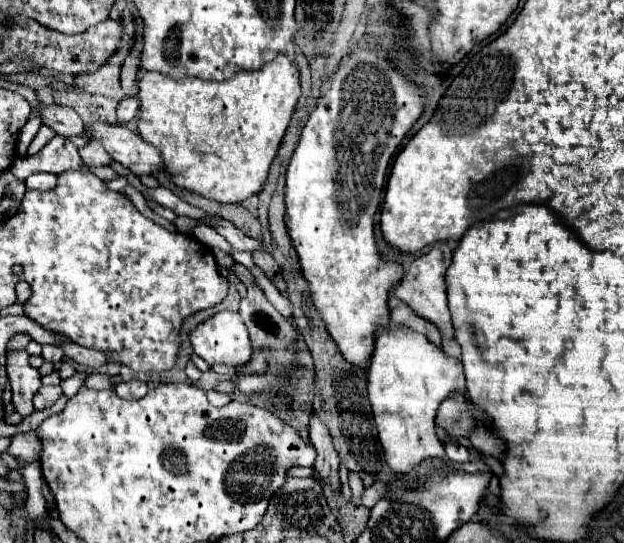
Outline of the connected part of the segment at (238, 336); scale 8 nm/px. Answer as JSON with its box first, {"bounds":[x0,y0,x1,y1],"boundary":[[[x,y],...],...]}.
{"bounds":[190,312,252,368],"boundary":[[[238,312],[214,314],[204,324],[196,326],[190,334],[190,342],[194,352],[206,360],[208,366],[226,364],[236,368],[252,356],[250,336]]]}

